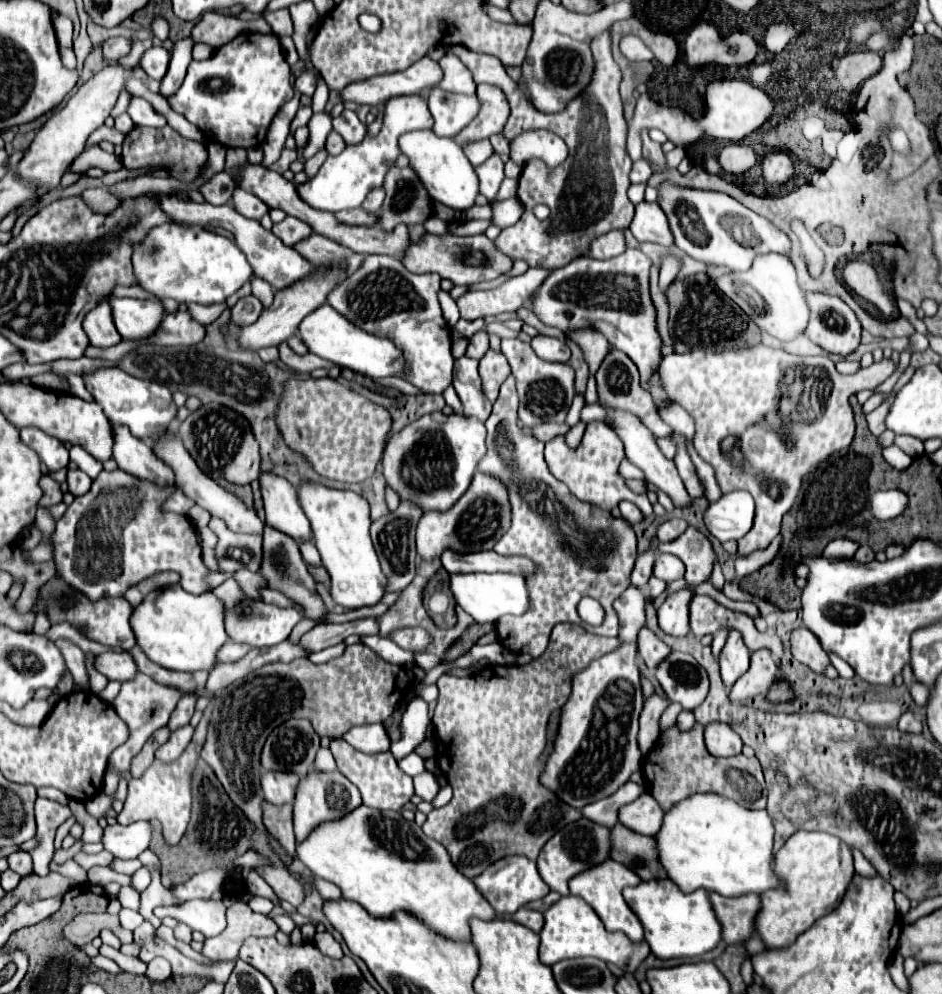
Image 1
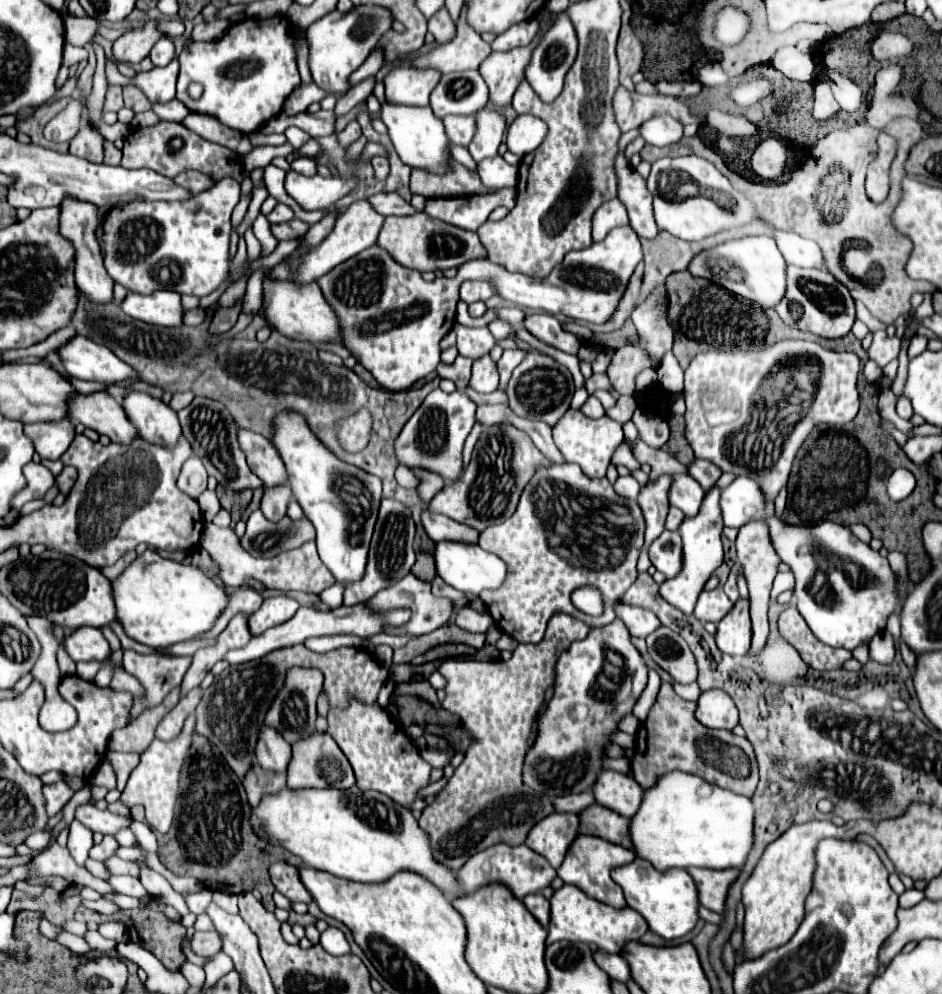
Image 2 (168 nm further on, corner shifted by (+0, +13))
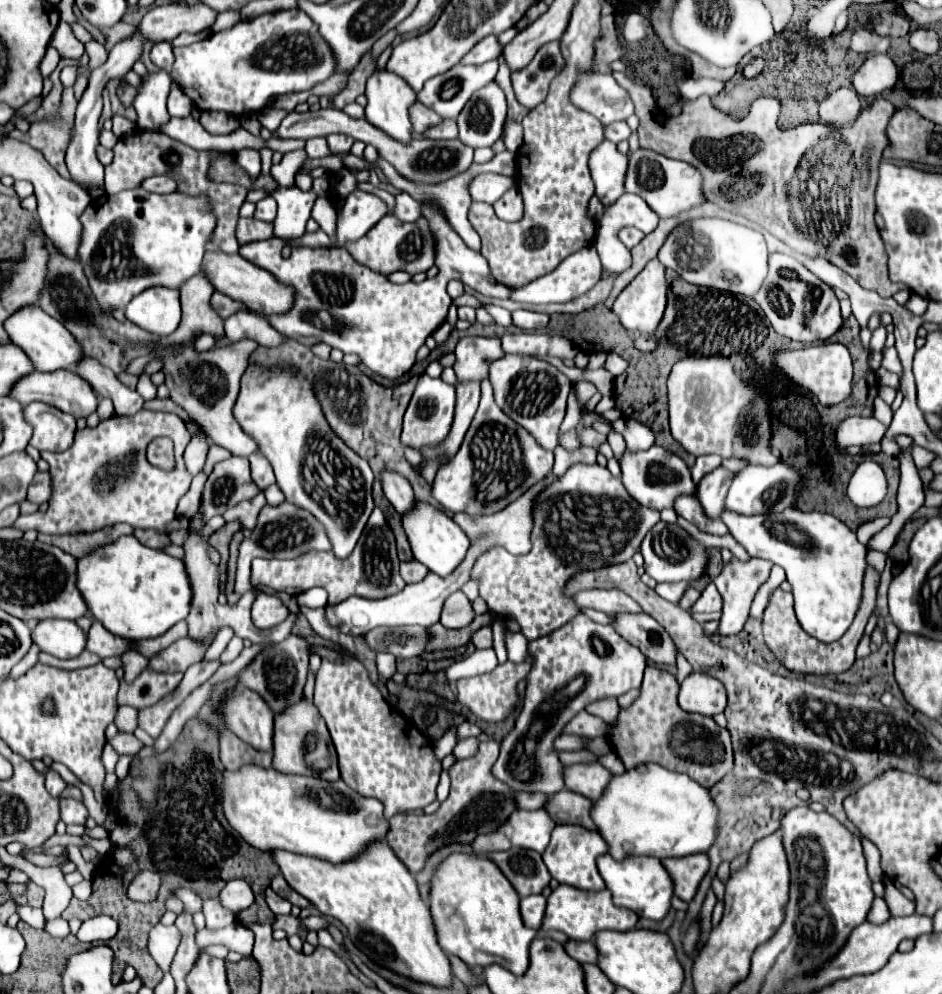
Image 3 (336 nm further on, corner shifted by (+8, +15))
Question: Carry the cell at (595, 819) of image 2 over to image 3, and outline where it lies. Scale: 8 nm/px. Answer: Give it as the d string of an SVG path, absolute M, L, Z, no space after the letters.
M563 790L557 792L555 796L549 796L545 810L549 812L551 820L555 820L555 824L579 824L583 828L595 830L595 824L589 818L591 800L571 790Z

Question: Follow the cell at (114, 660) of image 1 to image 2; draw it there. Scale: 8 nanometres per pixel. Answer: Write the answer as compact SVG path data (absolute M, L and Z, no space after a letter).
M77 628L69 638L65 638L65 650L67 654L79 662L79 660L97 660L103 662L111 656L111 646L103 638L103 634L97 628Z

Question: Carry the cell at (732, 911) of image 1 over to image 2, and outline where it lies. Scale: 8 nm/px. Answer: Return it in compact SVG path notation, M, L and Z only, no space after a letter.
M687 870L699 890L699 902L717 914L725 914L729 888L741 870Z

